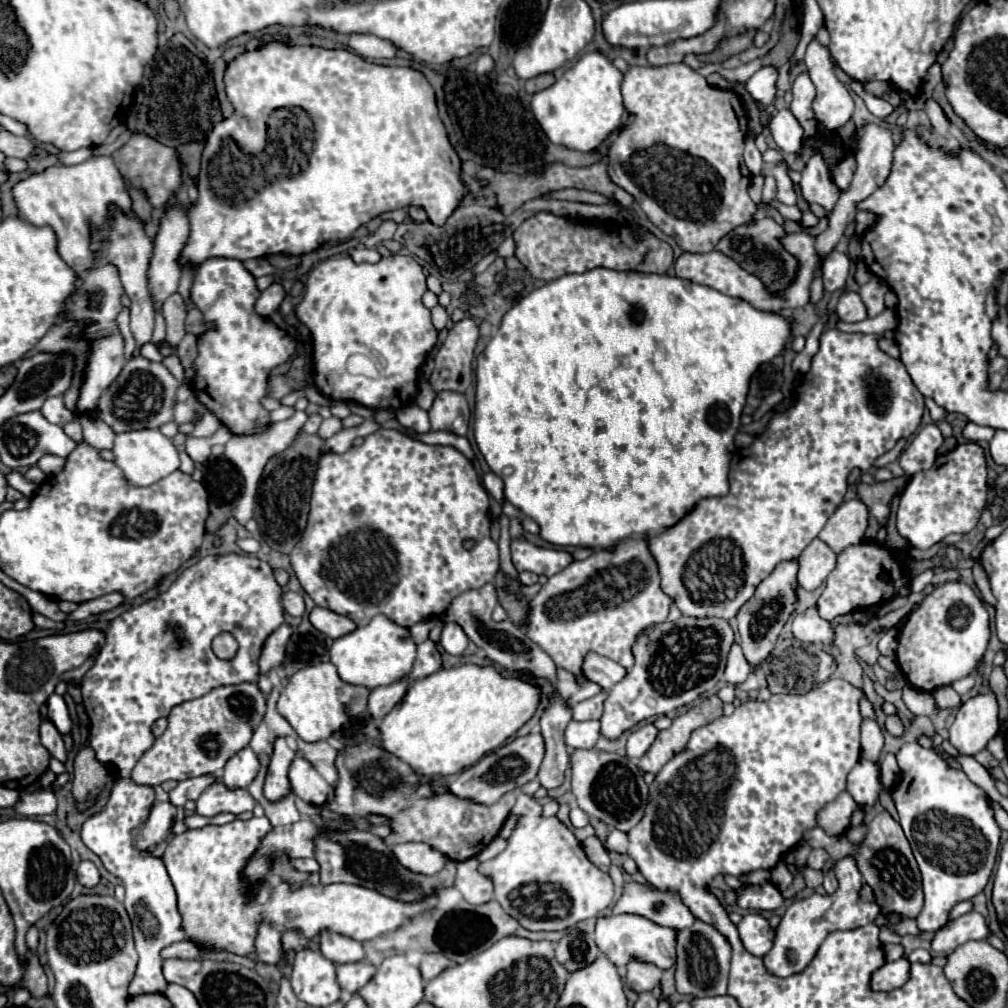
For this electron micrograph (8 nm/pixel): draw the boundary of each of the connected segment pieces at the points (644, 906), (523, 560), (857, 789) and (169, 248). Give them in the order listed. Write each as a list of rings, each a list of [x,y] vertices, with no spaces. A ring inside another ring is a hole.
[[[634,881],[624,883],[624,893],[612,907],[612,913],[642,915],[658,925],[674,927],[678,931],[690,927],[696,921],[696,917],[692,915],[692,911],[688,911],[676,891],[660,891]]]
[[[516,539],[516,541],[512,541],[512,561],[520,573],[532,571],[538,575],[552,577],[552,575],[560,573],[564,567],[568,567],[574,559],[568,551],[544,549],[544,547],[536,547],[524,539]]]
[[[860,759],[858,765],[848,775],[848,793],[860,803],[858,811],[852,815],[852,827],[863,822],[865,813],[874,805],[878,789],[884,789],[878,781],[878,765],[866,759]]]
[[[170,207],[166,211],[166,215],[162,217],[162,223],[160,223],[160,231],[154,239],[154,251],[152,251],[152,263],[148,267],[148,289],[150,289],[150,295],[152,295],[152,303],[154,303],[154,311],[156,311],[156,317],[162,317],[162,303],[178,291],[178,281],[180,281],[180,273],[182,273],[182,267],[178,263],[178,257],[180,257],[180,251],[188,239],[188,217],[186,217],[186,211],[180,209],[180,207]]]

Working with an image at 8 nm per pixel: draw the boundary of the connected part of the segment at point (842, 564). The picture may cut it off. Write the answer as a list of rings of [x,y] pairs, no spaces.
[[[862,541],[838,553],[838,563],[834,571],[828,575],[826,589],[818,599],[816,607],[820,611],[820,617],[832,621],[834,617],[846,615],[858,607],[872,607],[892,599],[894,595],[908,595],[908,593],[910,593],[908,577],[900,567],[900,563],[892,557],[892,551],[888,551],[886,547],[880,547],[874,541],[870,543]]]

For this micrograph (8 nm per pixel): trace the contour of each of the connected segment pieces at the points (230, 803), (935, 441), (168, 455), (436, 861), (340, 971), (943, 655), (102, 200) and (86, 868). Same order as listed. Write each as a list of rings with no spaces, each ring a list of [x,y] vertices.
[[[212,783],[196,801],[196,813],[202,817],[214,817],[218,813],[244,813],[252,811],[256,801],[246,789],[228,789],[224,783]]]
[[[936,425],[922,427],[916,433],[916,437],[912,439],[912,443],[898,457],[902,471],[910,477],[922,469],[932,467],[932,463],[936,459],[936,451],[942,445],[942,441],[944,441],[944,437]]]
[[[142,429],[142,431],[130,431],[130,433],[118,433],[114,447],[114,463],[124,473],[124,479],[134,487],[148,487],[162,477],[174,473],[180,467],[178,451],[170,439],[166,439],[158,429]]]
[[[398,843],[392,847],[392,851],[404,867],[422,875],[438,873],[448,861],[446,855],[442,855],[440,851],[426,843]]]
[[[368,961],[336,965],[336,981],[350,995],[358,993],[364,987],[364,983],[368,983],[368,979],[372,979],[374,973],[376,973],[376,967]]]
[[[946,583],[928,593],[920,607],[908,617],[900,631],[896,661],[910,685],[922,691],[934,691],[970,675],[982,661],[988,641],[988,613],[972,587],[964,583]]]
[[[92,157],[80,165],[70,167],[54,165],[16,183],[12,195],[20,209],[20,215],[26,221],[36,227],[52,227],[56,231],[58,253],[78,275],[86,275],[86,271],[90,271],[94,265],[94,253],[90,251],[90,225],[98,231],[106,231],[110,225],[110,205],[114,205],[116,211],[128,215],[132,213],[132,199],[120,171],[114,167],[112,157]]]
[[[82,861],[78,865],[78,881],[84,885],[84,887],[96,887],[98,881],[100,881],[100,873],[96,869],[96,865],[92,861]]]

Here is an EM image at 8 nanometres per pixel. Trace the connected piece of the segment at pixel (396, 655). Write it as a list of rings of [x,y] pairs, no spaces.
[[[376,615],[368,625],[356,627],[352,633],[338,637],[330,649],[330,657],[344,683],[376,689],[410,675],[416,659],[416,643],[406,627],[396,625],[384,615]]]

